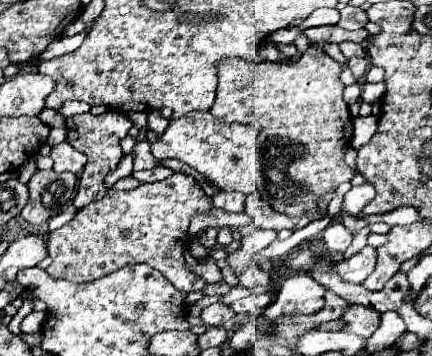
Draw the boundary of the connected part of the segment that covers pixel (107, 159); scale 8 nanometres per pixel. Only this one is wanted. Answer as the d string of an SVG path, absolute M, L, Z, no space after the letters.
M108 110L101 115L93 115L90 112L68 117L66 119L67 138L66 141L71 143L77 151L85 153L87 155L87 165L81 173L81 179L79 179L79 189L77 189L77 195L75 195L75 201L73 205L77 209L83 209L85 205L93 203L93 201L99 201L105 193L107 193L107 187L103 185L103 179L109 171L113 171L121 157L123 157L123 151L121 151L121 139L127 135L127 131L133 127L133 123L118 111Z

